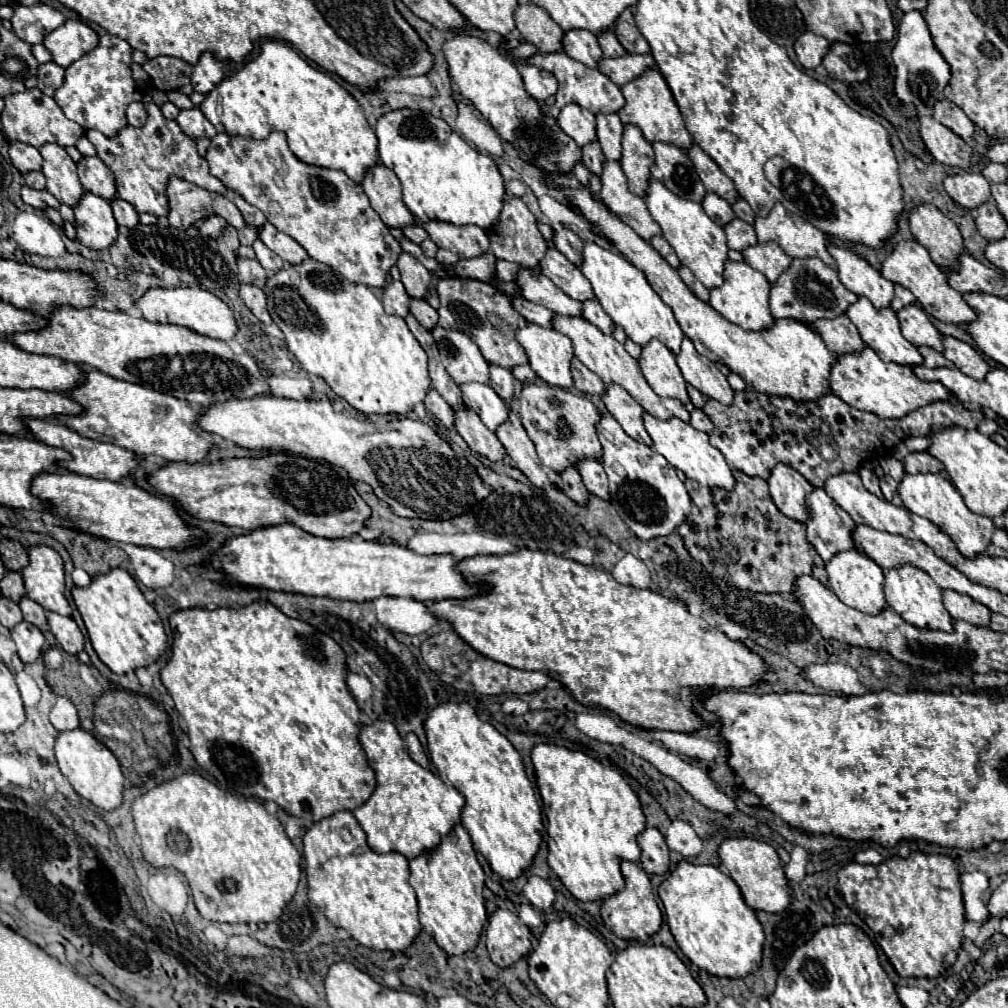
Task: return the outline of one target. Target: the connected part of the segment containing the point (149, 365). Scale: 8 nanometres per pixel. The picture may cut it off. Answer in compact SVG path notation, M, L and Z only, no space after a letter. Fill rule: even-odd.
M59 307L51 315L47 329L17 333L11 337L11 343L27 353L53 355L115 379L145 385L149 389L153 387L177 399L185 397L191 407L211 405L211 401L229 401L231 397L273 395L269 387L271 375L247 351L233 351L227 341L203 337L181 325L151 323L123 311Z

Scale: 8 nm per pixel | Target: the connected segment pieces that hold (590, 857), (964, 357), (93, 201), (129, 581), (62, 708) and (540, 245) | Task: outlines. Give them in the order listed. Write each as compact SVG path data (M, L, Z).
M539 743L531 751L531 761L535 767L537 787L543 799L543 811L547 815L547 833L549 833L549 855L547 863L557 873L561 883L571 891L579 901L597 901L605 899L623 889L623 875L619 863L623 859L639 863L641 849L637 835L645 829L645 815L641 803L629 783L611 767L601 765L597 759L571 751L553 743Z
M943 337L943 357L947 357L959 371L977 381L981 381L989 371L989 365L981 353L955 337Z
M85 191L79 205L73 207L75 213L75 229L77 229L77 241L89 249L107 249L117 239L117 223L111 213L109 201Z
M111 569L109 573L95 575L91 585L73 587L71 597L85 621L95 653L113 673L123 675L137 667L147 667L165 653L167 635L163 623L127 571Z
M57 697L57 703L53 705L49 719L57 731L71 731L71 729L79 727L77 709L67 697Z
M511 197L509 201L503 203L499 221L491 229L487 229L487 235L491 239L491 251L493 251L493 255L497 259L513 261L513 263L519 263L523 267L535 267L543 259L543 255L547 251L545 239L541 237L541 233L537 229L535 217L527 209L527 205L517 197Z

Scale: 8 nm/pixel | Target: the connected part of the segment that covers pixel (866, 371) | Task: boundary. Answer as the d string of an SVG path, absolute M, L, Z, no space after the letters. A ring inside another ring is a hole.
M865 347L855 353L839 355L835 359L835 365L831 367L829 387L831 387L831 393L843 399L847 405L861 411L871 411L883 419L885 417L899 419L917 407L923 407L939 399L947 399L951 395L941 383L919 381L913 375L911 367L881 361L871 347Z

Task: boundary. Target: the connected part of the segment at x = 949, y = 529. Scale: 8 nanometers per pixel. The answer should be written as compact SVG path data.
M905 473L905 477L899 483L899 493L903 499L903 505L913 511L915 515L927 517L935 525L939 525L957 545L963 557L975 557L979 553L985 553L987 545L991 543L991 535L995 531L995 525L989 517L973 513L961 499L959 491L953 483L949 483L941 473Z

